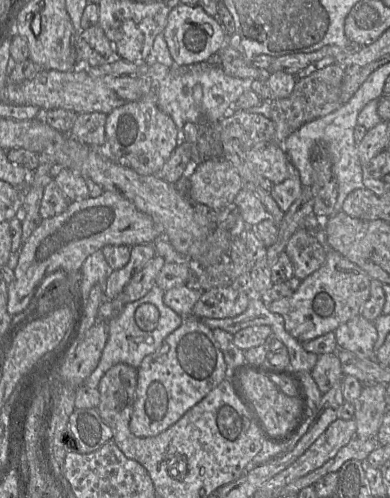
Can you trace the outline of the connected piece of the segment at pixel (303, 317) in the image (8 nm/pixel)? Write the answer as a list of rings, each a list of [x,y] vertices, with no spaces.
[[[336,250],[326,252],[326,261],[314,273],[303,279],[289,297],[281,298],[266,308],[284,319],[286,331],[299,342],[307,342],[335,330],[354,316],[370,297],[371,277],[357,264]]]

